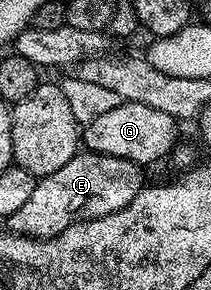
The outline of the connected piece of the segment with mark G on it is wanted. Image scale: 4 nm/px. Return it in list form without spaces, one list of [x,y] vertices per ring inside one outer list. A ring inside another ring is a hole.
[[[124,100],[109,110],[109,114],[93,118],[93,122],[82,129],[81,144],[88,152],[109,154],[113,158],[125,158],[140,166],[148,166],[176,147],[175,128],[177,121],[162,110],[153,110],[153,106],[141,106],[141,102]]]

